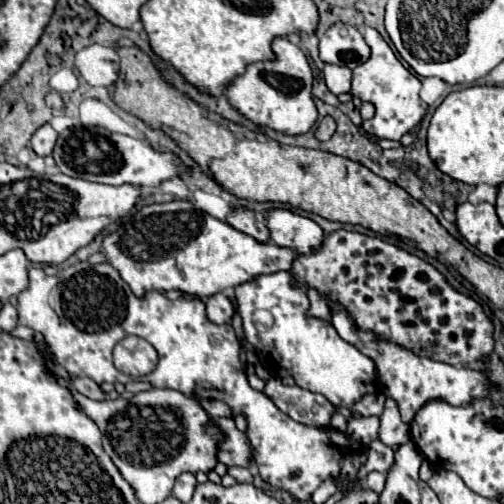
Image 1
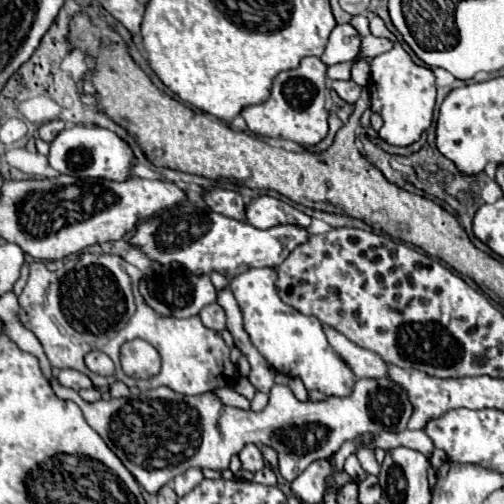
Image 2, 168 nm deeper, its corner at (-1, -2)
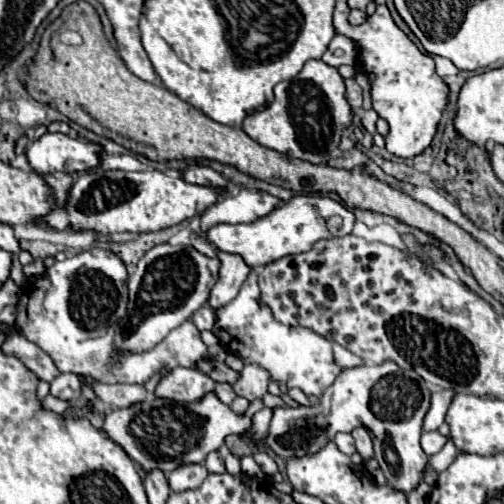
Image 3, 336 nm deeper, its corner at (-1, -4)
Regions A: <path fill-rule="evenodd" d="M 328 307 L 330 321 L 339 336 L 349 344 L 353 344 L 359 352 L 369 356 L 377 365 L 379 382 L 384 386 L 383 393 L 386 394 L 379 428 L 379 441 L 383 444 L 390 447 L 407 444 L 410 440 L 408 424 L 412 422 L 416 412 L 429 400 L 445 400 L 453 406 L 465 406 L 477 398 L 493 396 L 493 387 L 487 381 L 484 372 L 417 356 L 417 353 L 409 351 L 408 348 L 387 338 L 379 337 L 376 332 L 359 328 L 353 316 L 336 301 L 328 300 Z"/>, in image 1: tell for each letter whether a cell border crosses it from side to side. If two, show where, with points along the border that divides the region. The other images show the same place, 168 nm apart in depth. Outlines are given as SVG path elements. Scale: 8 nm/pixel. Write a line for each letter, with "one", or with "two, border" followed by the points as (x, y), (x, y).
A: two, border (386, 397), (389, 396), (396, 402), (400, 418), (407, 424)

